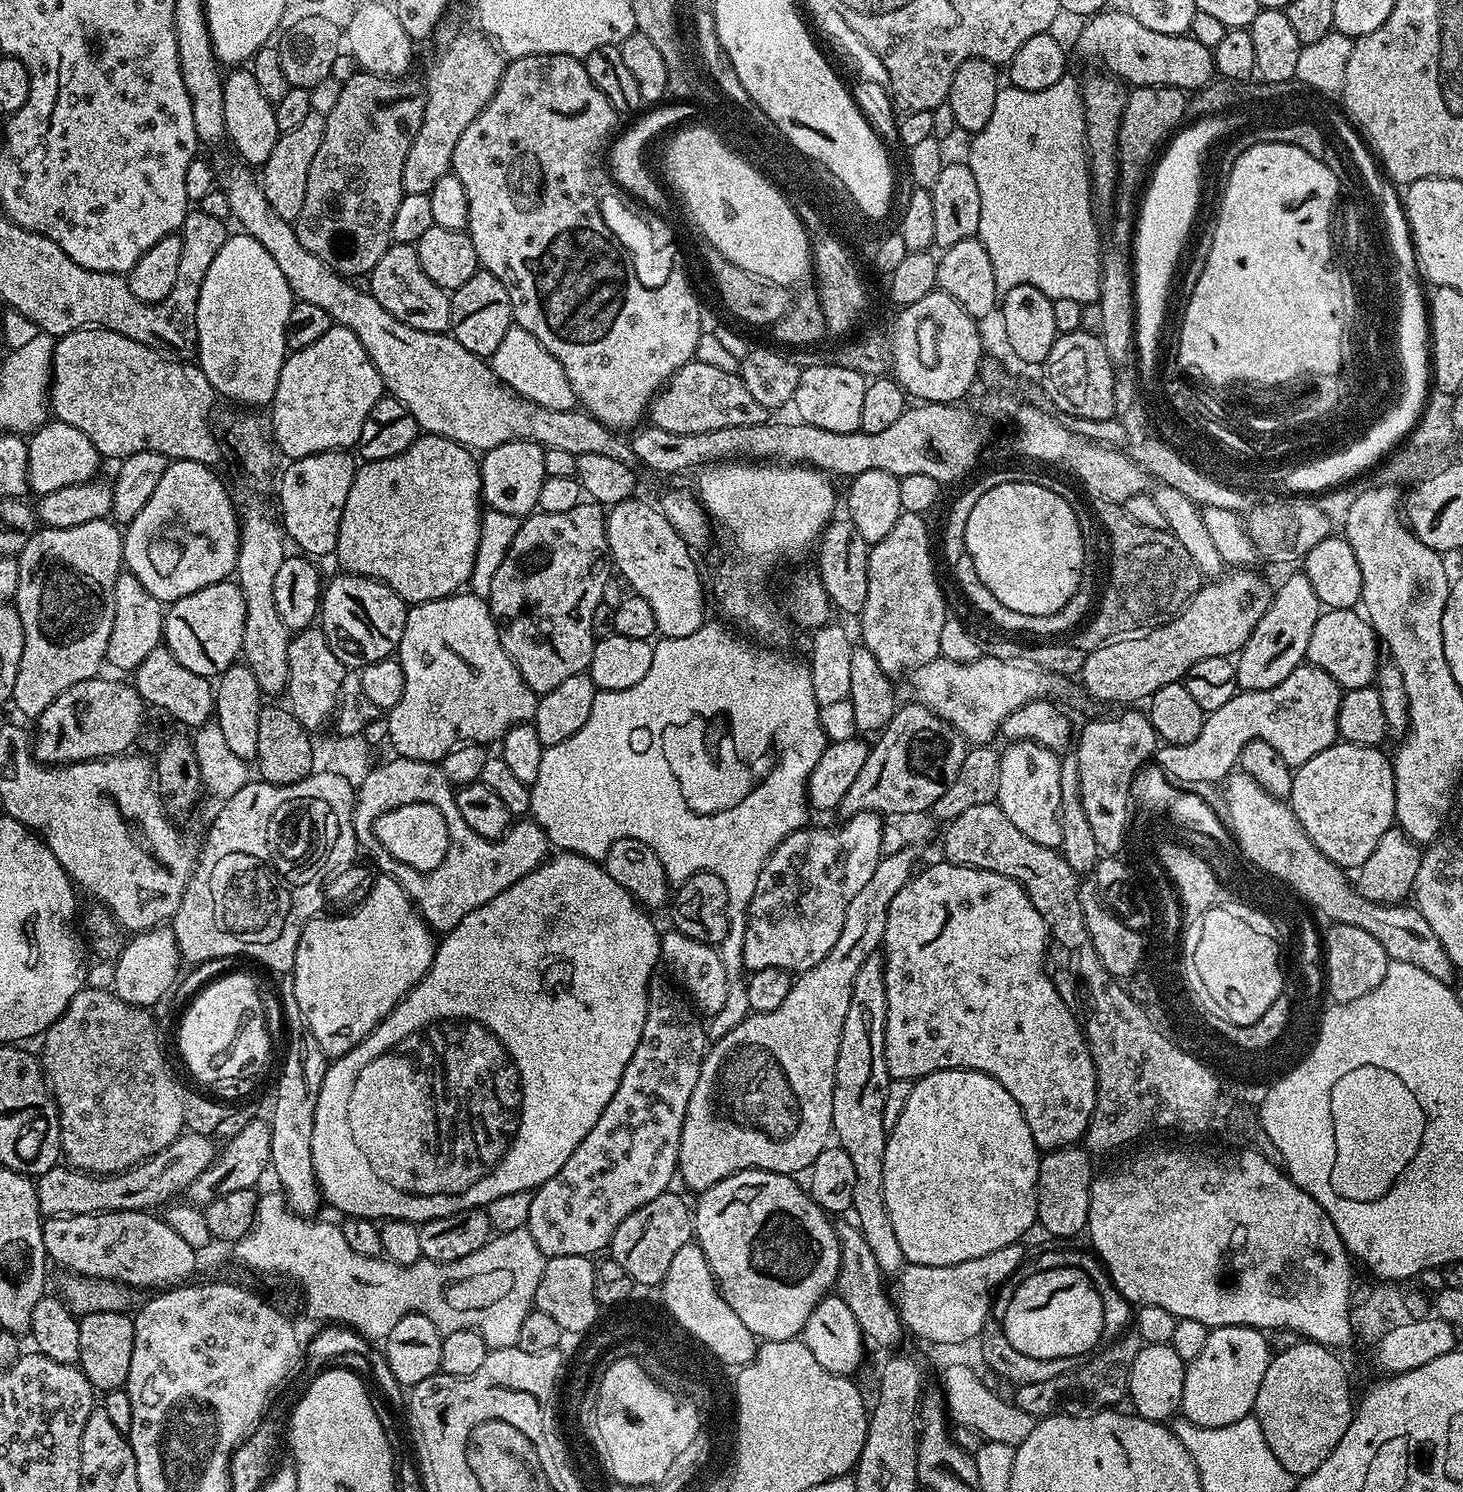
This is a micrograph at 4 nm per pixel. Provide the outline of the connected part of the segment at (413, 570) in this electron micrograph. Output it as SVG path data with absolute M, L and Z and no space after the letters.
M417 436L409 448L402 454L394 454L394 458L370 460L361 463L356 470L356 477L350 486L350 495L346 497L346 510L342 510L342 522L338 530L338 542L334 560L341 564L345 573L353 576L369 576L371 580L382 582L404 599L405 605L421 604L427 600L437 600L447 596L455 596L469 583L471 571L474 570L475 554L478 551L480 520L482 515L482 478L480 477L480 460L462 444L455 444L445 436Z

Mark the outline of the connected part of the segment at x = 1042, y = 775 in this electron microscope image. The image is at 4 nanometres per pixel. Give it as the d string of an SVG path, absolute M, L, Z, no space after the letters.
M1017 740L1007 745L1008 749L1000 752L1000 769L995 803L1000 805L1002 814L1038 846L1059 849L1062 842L1060 825L1060 773L1061 757L1028 740Z

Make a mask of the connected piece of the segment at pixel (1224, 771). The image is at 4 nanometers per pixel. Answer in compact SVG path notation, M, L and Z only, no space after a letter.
M1307 662L1302 663L1292 671L1290 678L1282 678L1282 682L1278 682L1278 686L1270 690L1237 691L1236 696L1230 698L1230 702L1218 706L1218 710L1205 715L1202 731L1199 732L1198 738L1194 738L1194 742L1189 744L1161 743L1157 747L1154 764L1160 767L1167 777L1176 782L1181 780L1184 784L1216 784L1221 779L1221 783L1239 765L1242 746L1246 746L1246 742L1255 740L1270 742L1270 746L1274 746L1274 750L1278 750L1278 754L1282 754L1282 758L1286 758L1286 762L1290 765L1305 764L1310 762L1310 758L1314 758L1314 754L1337 743L1336 715L1340 709L1341 695L1340 684L1334 682L1334 678L1326 674L1326 670L1315 668Z

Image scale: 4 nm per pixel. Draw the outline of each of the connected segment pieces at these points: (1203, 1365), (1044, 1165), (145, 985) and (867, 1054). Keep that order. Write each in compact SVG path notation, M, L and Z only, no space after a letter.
M1231 1324L1211 1329L1202 1354L1187 1361L1184 1369L1180 1403L1184 1417L1199 1428L1215 1430L1230 1426L1230 1422L1238 1422L1238 1418L1253 1415L1258 1386L1262 1386L1262 1374L1266 1374L1266 1366L1273 1355L1269 1337L1259 1328Z
M1069 1146L1045 1151L1040 1157L1040 1173L1036 1183L1036 1218L1052 1236L1076 1236L1088 1227L1090 1194L1092 1193L1093 1157L1083 1147Z
M161 926L149 928L147 932L135 933L125 943L122 954L114 963L116 969L111 991L115 992L118 998L122 998L122 1002L132 1004L136 1008L151 1009L152 1004L158 1003L171 990L182 961L171 927Z
M883 955L868 956L866 962L862 962L862 970L858 970L858 974L854 977L854 986L850 994L850 1010L846 1010L846 1022L842 1022L842 1038L838 1042L838 1062L834 1070L832 1131L835 1143L843 1152L850 1154L850 1162L854 1162L854 1194L850 1209L851 1215L856 1215L854 1223L860 1229L862 1238L866 1238L866 1246L870 1246L874 1258L878 1258L881 1272L896 1274L905 1267L906 1261L902 1254L902 1246L898 1246L898 1237L894 1234L894 1226L890 1226L884 1197L884 1183L882 1182L884 1151L888 1141L888 1133L882 1126L882 1106L886 1106L886 1090L890 1079L884 1057L887 1009Z

